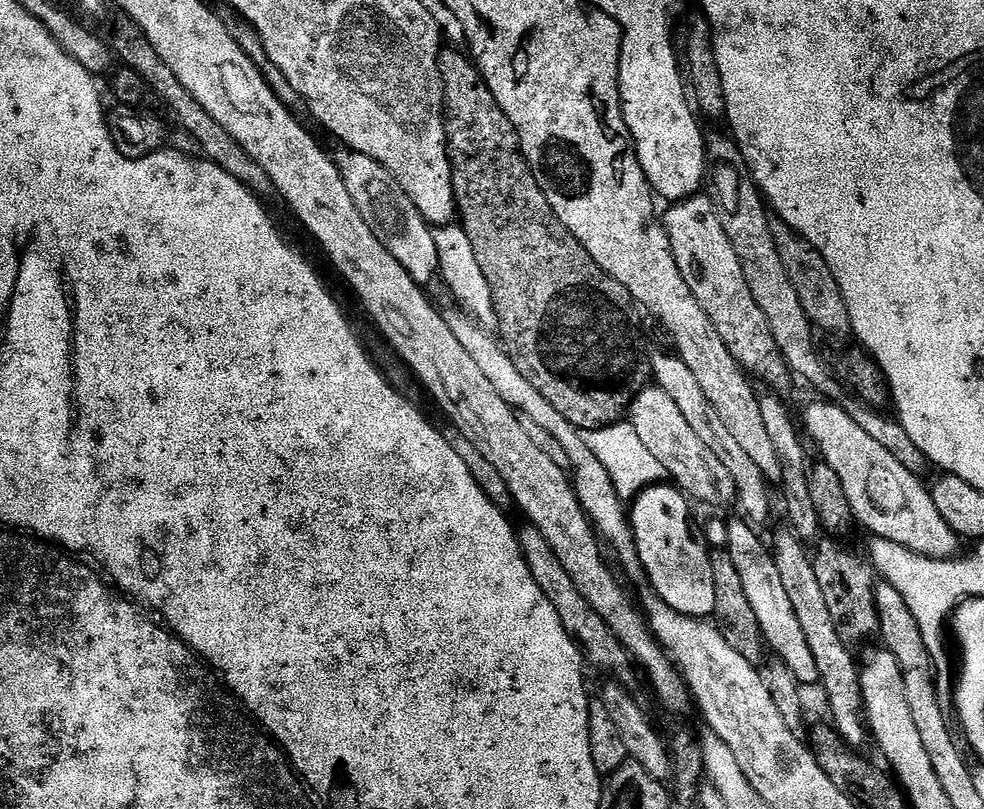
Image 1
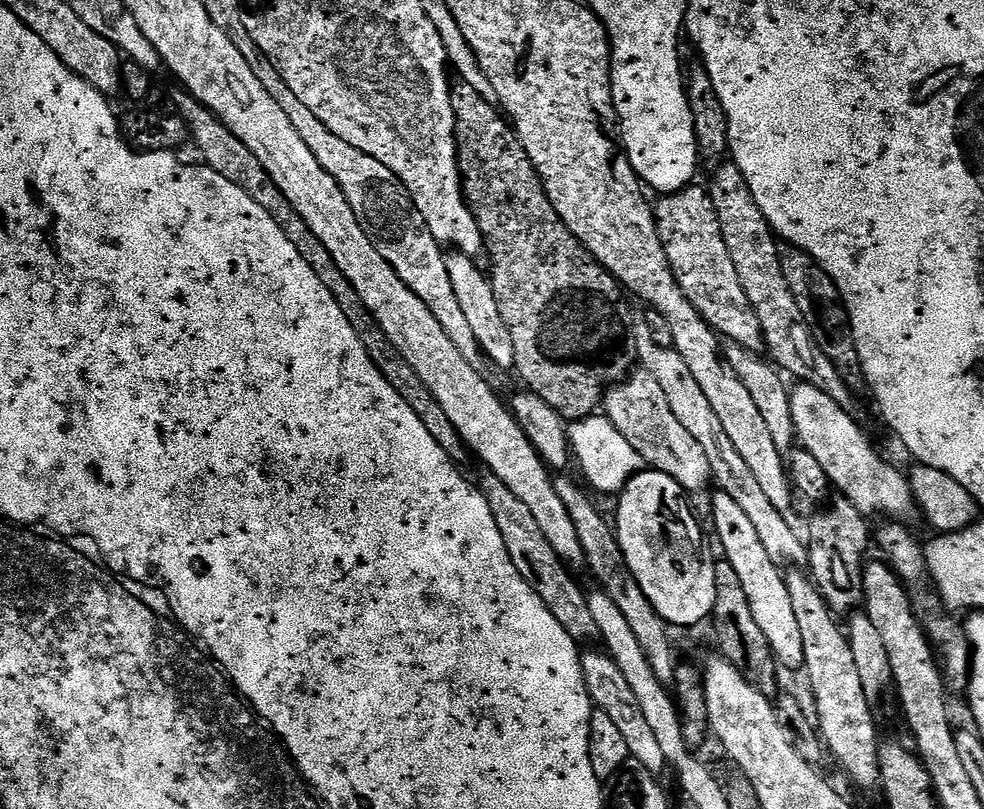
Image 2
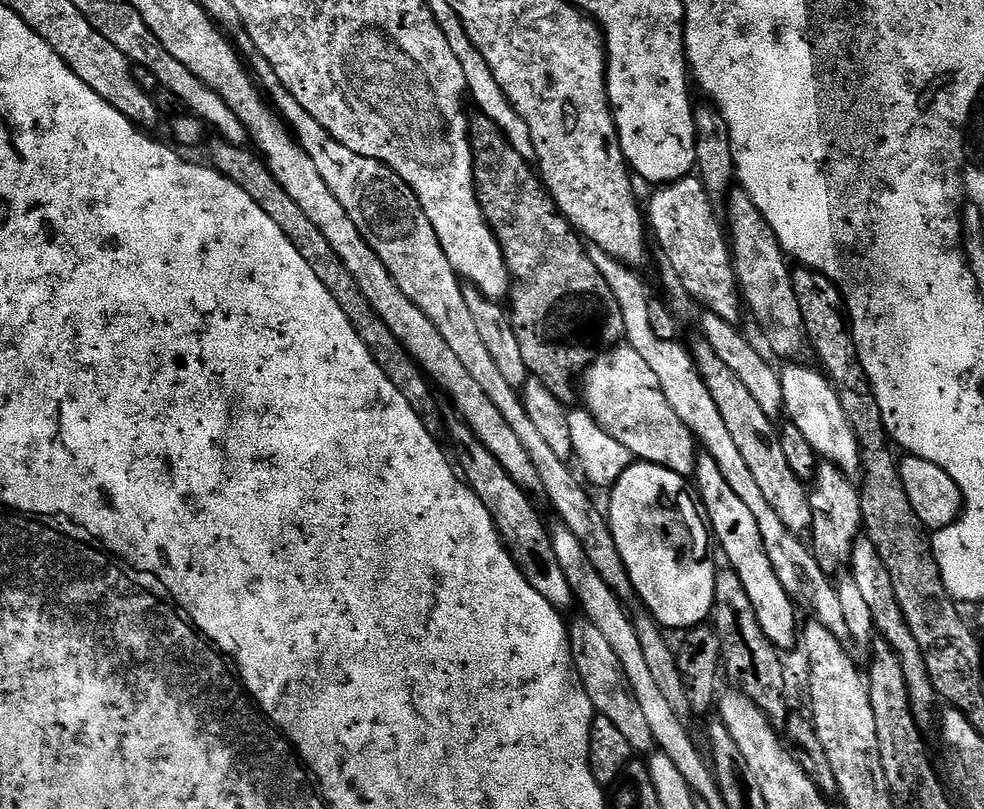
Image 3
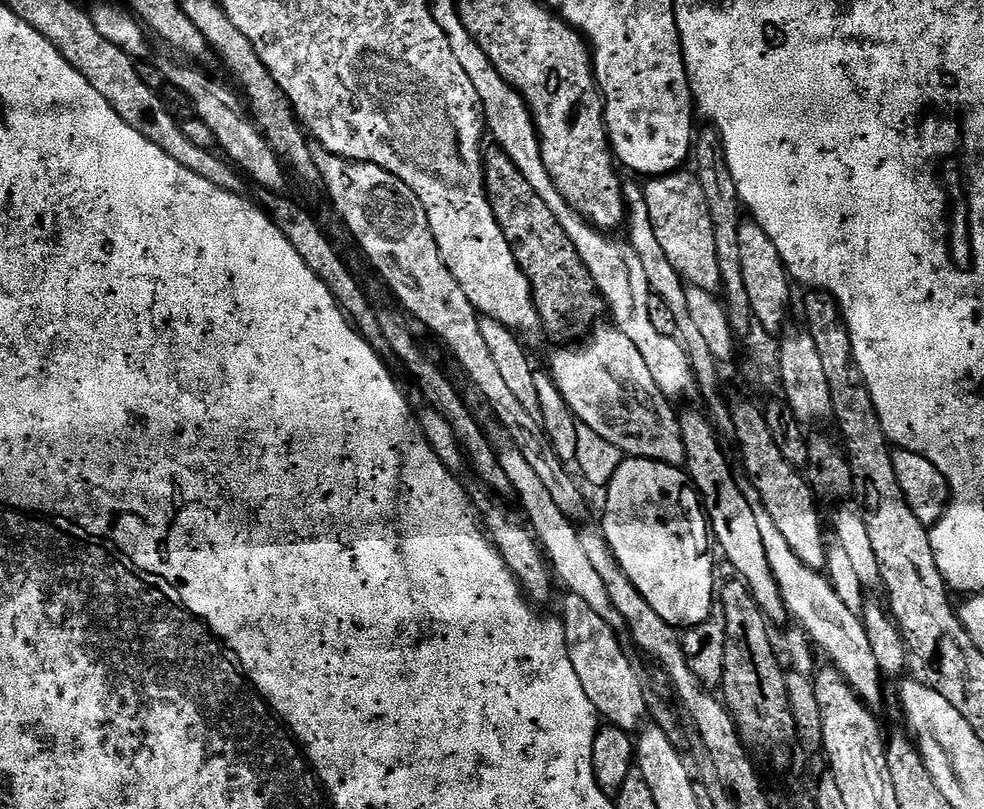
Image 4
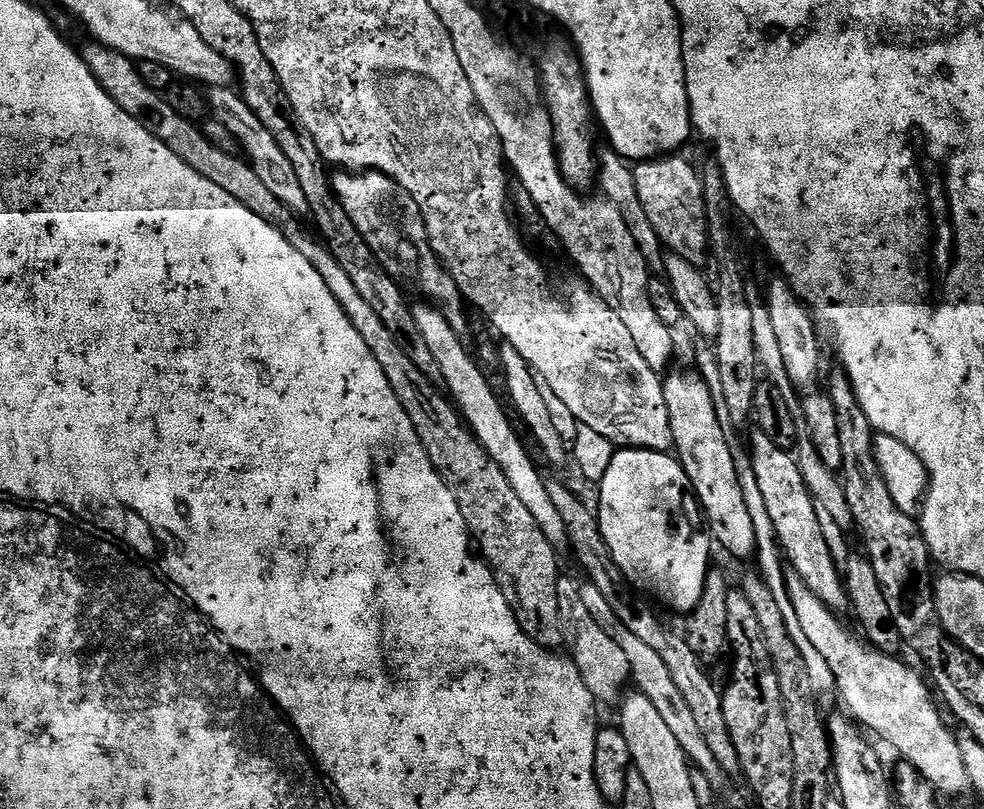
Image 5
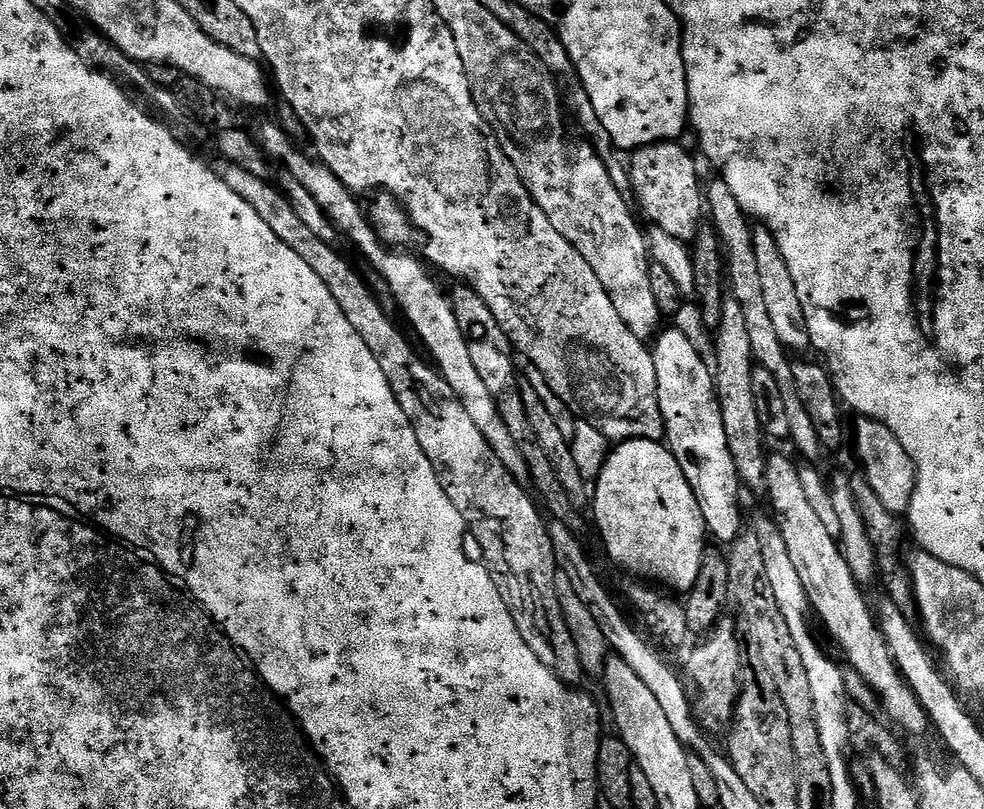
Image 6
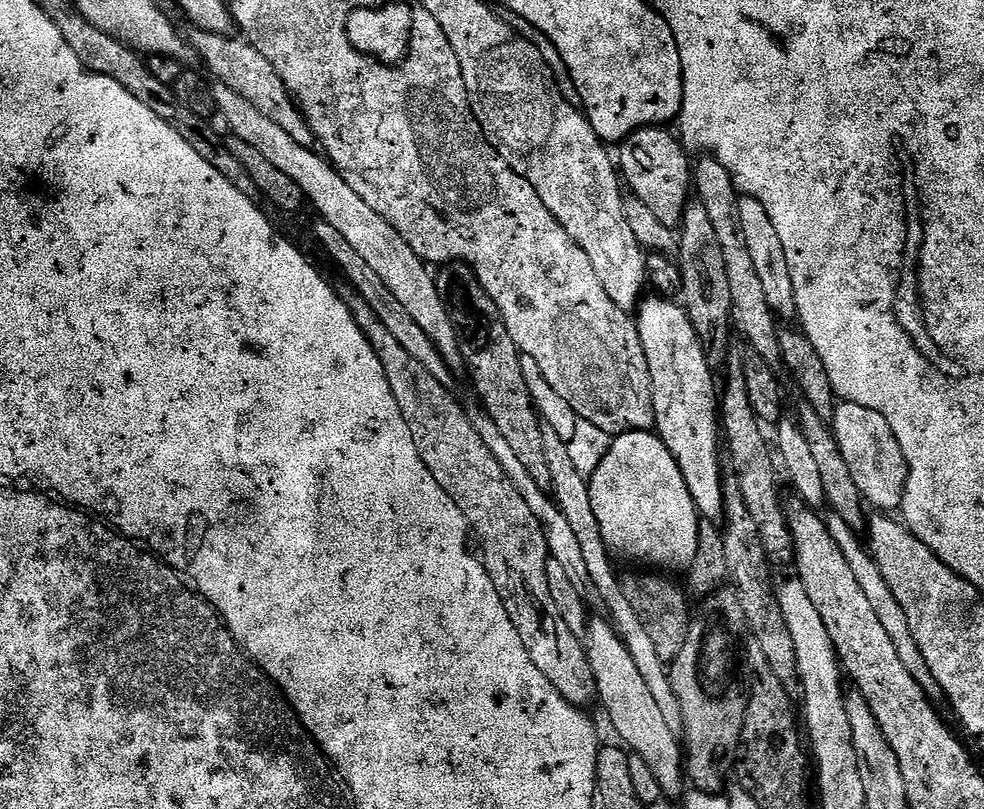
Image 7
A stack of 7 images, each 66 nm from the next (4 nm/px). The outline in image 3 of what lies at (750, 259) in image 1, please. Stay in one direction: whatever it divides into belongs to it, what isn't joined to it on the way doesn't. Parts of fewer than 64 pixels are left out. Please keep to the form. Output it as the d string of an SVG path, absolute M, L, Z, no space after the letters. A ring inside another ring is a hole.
M736 186L728 193L727 208L726 232L730 237L732 265L740 284L743 303L750 316L752 312L757 326L764 331L764 340L772 347L771 355L781 356L784 362L799 361L804 355L809 355L810 345L798 298L794 298L793 269L788 268L786 253L781 250L766 218L762 218L762 210L754 206L750 194L746 194L743 188Z

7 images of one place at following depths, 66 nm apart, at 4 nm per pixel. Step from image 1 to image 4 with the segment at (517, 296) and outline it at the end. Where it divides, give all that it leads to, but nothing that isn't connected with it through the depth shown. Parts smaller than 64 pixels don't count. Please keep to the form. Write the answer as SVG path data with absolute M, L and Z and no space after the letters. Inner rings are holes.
M492 146L492 149L489 147L484 153L484 185L488 201L494 210L494 218L498 226L502 226L502 234L506 234L506 242L510 242L514 250L514 258L530 282L532 301L536 304L543 331L557 336L560 342L571 341L568 340L571 336L583 337L597 323L595 320L600 315L605 315L604 296L596 289L594 278L590 278L590 270L586 270L582 258L578 258L574 242L566 238L566 230L562 230L562 226L554 218L554 210L550 210L550 206L546 206L546 202L542 202L542 198L534 194L534 186L526 182L522 170L518 170L518 166L510 162L508 155L499 146Z

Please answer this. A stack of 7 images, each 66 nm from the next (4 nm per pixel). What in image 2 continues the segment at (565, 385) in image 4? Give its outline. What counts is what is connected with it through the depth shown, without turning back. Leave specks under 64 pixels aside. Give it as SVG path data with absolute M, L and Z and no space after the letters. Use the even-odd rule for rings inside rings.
M636 370L623 382L608 389L603 407L606 415L634 450L644 459L649 469L665 472L672 476L684 488L685 493L700 492L714 480L712 460L702 450L698 438L690 435L690 430L674 418L674 410L670 410L670 402L666 402L666 394L662 394L662 386L649 372Z

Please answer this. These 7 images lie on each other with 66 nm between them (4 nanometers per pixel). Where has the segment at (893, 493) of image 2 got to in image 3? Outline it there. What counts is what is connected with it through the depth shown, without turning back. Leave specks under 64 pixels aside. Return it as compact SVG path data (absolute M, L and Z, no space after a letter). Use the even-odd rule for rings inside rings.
M792 362L785 368L788 369L780 372L780 381L787 419L798 426L798 430L802 430L806 442L814 446L821 461L836 464L849 478L859 477L862 472L860 443L846 419L846 410L842 410L842 402L832 387L832 381L819 367L807 368L804 362Z

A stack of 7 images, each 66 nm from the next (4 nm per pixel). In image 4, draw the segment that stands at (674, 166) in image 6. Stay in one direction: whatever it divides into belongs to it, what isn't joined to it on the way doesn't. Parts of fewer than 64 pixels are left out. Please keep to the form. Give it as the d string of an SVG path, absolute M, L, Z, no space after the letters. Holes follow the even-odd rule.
M691 171L670 172L667 176L651 177L643 185L646 206L650 209L650 222L654 222L654 234L666 258L670 258L670 266L678 270L685 285L701 288L713 294L720 292L720 275L718 274L718 254L714 246L714 222L710 222L710 210L706 206L706 194L702 194L702 186Z

